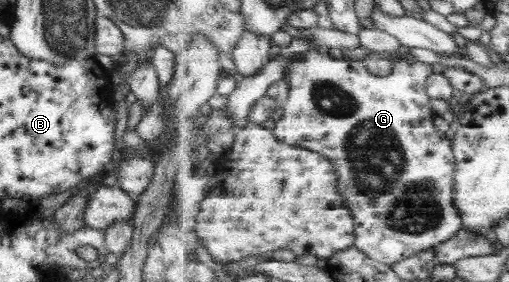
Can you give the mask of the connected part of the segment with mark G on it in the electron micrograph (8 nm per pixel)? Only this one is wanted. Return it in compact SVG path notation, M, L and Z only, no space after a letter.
M316 49L307 54L301 54L301 58L297 58L289 67L286 79L291 90L287 101L282 106L284 112L281 118L274 123L273 129L281 142L292 143L293 146L303 146L307 150L325 154L333 162L333 166L337 166L340 194L344 195L344 202L351 208L356 221L356 247L365 252L369 258L388 265L394 265L429 249L435 250L438 245L453 238L464 228L460 210L454 202L453 178L456 174L456 154L452 147L452 140L447 139L445 133L439 131L439 128L435 126L436 112L433 111L432 100L428 94L428 80L433 75L433 68L429 64L419 62L413 54L405 54L399 62L392 64L392 67L392 72L388 76L375 76L359 60L335 60L328 53L321 54Z

